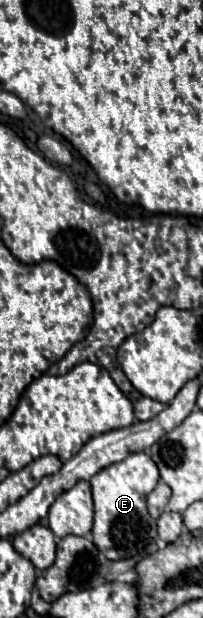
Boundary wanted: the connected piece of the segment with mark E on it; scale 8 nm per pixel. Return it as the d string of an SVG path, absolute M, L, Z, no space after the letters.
M144 452L130 454L122 462L116 462L96 476L92 476L92 496L94 496L94 528L92 542L108 560L124 560L144 554L144 550L156 538L156 520L148 514L146 496L158 484L158 468L152 458Z

